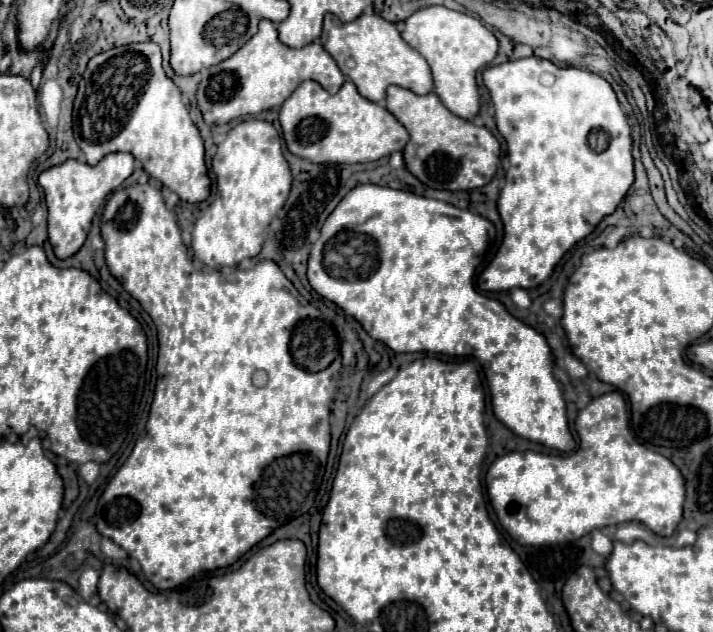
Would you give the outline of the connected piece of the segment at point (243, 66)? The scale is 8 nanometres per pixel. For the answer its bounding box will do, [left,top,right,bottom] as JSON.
[198,20,346,124]

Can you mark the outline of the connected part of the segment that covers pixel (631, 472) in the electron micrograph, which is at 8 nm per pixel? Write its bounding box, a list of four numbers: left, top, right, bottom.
[486,392,686,546]

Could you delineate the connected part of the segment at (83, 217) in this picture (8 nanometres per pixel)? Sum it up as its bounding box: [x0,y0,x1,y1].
[38,152,134,258]

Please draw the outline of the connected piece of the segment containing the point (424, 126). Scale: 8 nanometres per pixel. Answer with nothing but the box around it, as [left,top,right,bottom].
[386,86,500,190]

